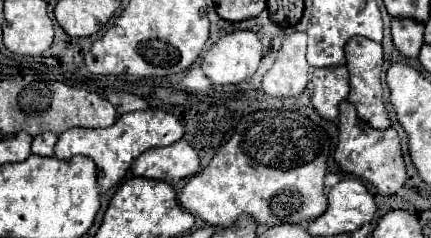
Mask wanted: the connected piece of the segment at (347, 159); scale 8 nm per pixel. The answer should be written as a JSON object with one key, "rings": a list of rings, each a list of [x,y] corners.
{"rings":[[[340,103],[340,117],[338,117],[338,147],[334,153],[334,161],[348,173],[370,181],[380,195],[394,195],[406,181],[406,167],[402,159],[402,147],[398,133],[394,129],[372,129],[356,117],[356,109],[352,103]]]}

